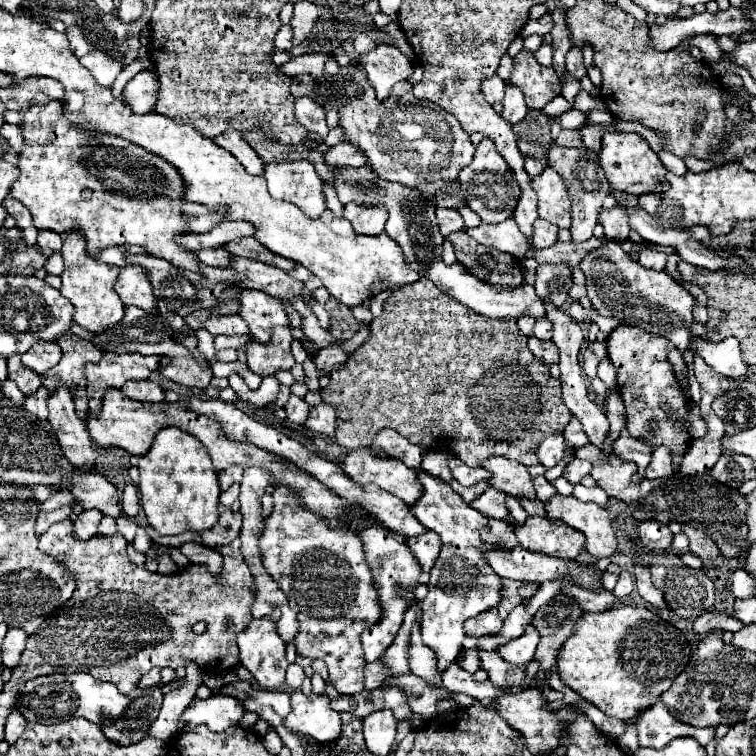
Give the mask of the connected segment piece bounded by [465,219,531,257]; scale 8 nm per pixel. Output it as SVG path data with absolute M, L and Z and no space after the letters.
M507 219L503 223L481 223L479 227L465 227L465 233L481 245L495 247L515 257L525 257L527 247L531 245L525 235L521 235L515 219Z

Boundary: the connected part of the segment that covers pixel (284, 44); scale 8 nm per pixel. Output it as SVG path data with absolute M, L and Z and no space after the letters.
M281 25L279 33L275 35L275 47L281 51L287 51L293 47L293 29L291 25Z

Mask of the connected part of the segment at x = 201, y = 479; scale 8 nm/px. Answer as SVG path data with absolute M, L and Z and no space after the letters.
M163 427L151 449L139 459L139 493L141 507L149 525L159 535L181 535L185 531L205 531L217 523L219 507L219 481L209 453L193 435L177 427Z

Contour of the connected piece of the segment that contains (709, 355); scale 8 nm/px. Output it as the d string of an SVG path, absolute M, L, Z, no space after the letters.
M728 337L719 343L697 339L691 343L693 351L697 351L707 365L711 365L717 373L725 375L727 379L743 381L747 377L749 365L743 361L739 342L735 337Z

